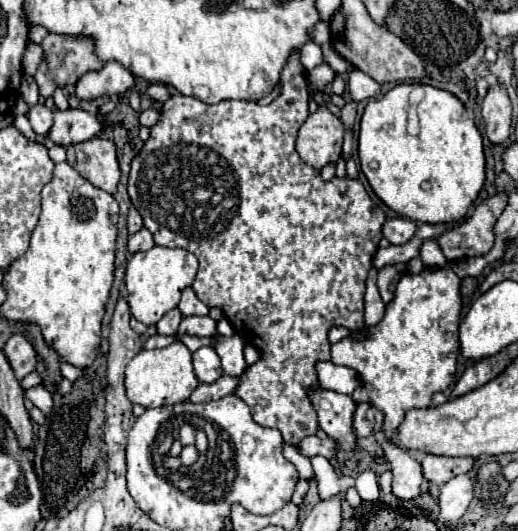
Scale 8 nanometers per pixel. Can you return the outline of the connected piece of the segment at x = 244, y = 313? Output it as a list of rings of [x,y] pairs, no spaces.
[[[298,55],[292,57],[292,61],[288,61],[280,83],[282,83],[282,95],[266,107],[262,107],[254,101],[222,101],[216,105],[208,105],[194,97],[184,97],[184,95],[170,97],[162,107],[160,119],[156,121],[156,125],[152,125],[150,139],[144,143],[140,153],[132,159],[132,171],[130,171],[130,179],[128,179],[128,195],[132,199],[132,205],[140,211],[140,215],[144,219],[144,227],[154,235],[156,245],[182,247],[196,255],[200,267],[198,267],[198,275],[192,283],[192,289],[196,291],[198,299],[208,307],[220,307],[226,313],[226,319],[232,323],[236,335],[240,335],[244,343],[256,347],[262,353],[262,357],[242,373],[236,395],[246,405],[250,405],[252,417],[258,425],[278,429],[286,443],[296,445],[300,439],[304,439],[308,435],[316,435],[316,431],[318,431],[318,415],[308,397],[308,391],[312,387],[320,389],[316,365],[320,361],[330,361],[330,341],[328,341],[330,327],[336,327],[336,325],[348,327],[348,329],[364,327],[366,277],[372,269],[372,259],[374,259],[374,253],[378,251],[380,239],[382,239],[382,227],[386,223],[386,215],[370,199],[370,195],[366,193],[364,185],[358,179],[350,179],[346,175],[342,179],[334,177],[330,181],[324,181],[320,177],[320,171],[306,165],[294,149],[294,141],[297,139],[299,128],[304,123],[304,119],[308,117],[308,99],[310,99],[308,89],[306,89],[306,71],[302,69]]]

